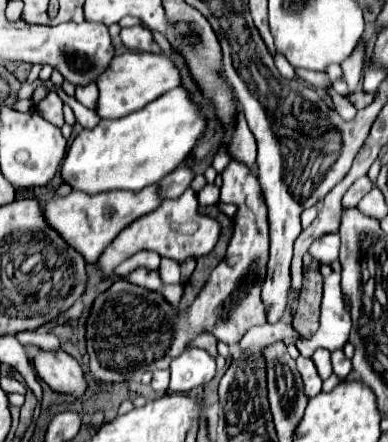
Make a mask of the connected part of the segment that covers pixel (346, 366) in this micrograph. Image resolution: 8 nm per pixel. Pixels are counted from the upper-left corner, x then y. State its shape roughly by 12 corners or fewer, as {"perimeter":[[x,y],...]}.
{"perimeter":[[344,351],[332,353],[332,367],[338,377],[352,371],[352,361]]}

